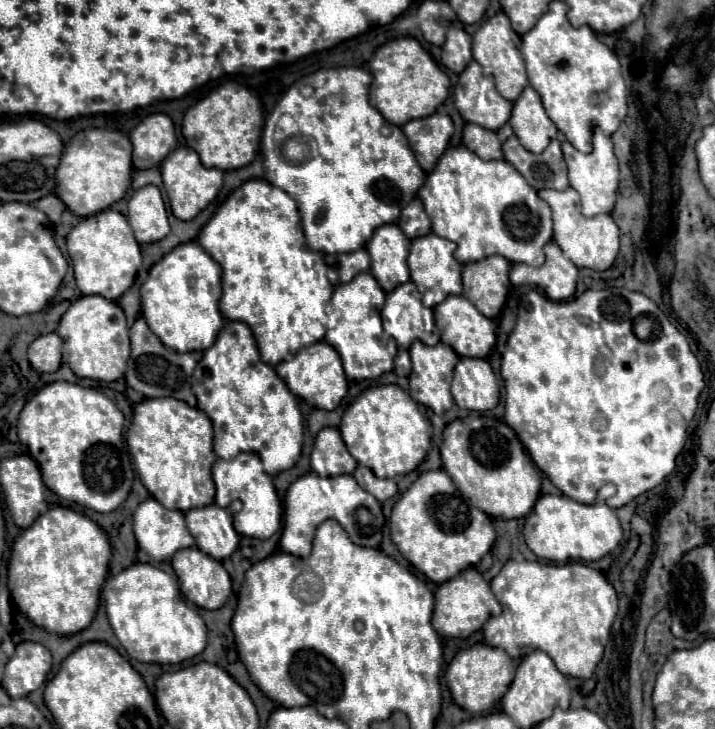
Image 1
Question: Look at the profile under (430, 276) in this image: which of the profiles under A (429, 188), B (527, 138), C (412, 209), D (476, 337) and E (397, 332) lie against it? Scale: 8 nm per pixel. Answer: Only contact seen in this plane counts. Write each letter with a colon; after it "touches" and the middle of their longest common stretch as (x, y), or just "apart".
A: touches (454, 243)
B: apart
C: touches (421, 235)
D: touches (446, 298)
E: touches (421, 294)

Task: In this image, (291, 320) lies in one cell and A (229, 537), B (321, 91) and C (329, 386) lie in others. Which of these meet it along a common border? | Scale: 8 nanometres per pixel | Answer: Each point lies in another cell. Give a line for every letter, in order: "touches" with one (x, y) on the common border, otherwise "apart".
A: apart
B: touches (299, 214)
C: touches (298, 352)

